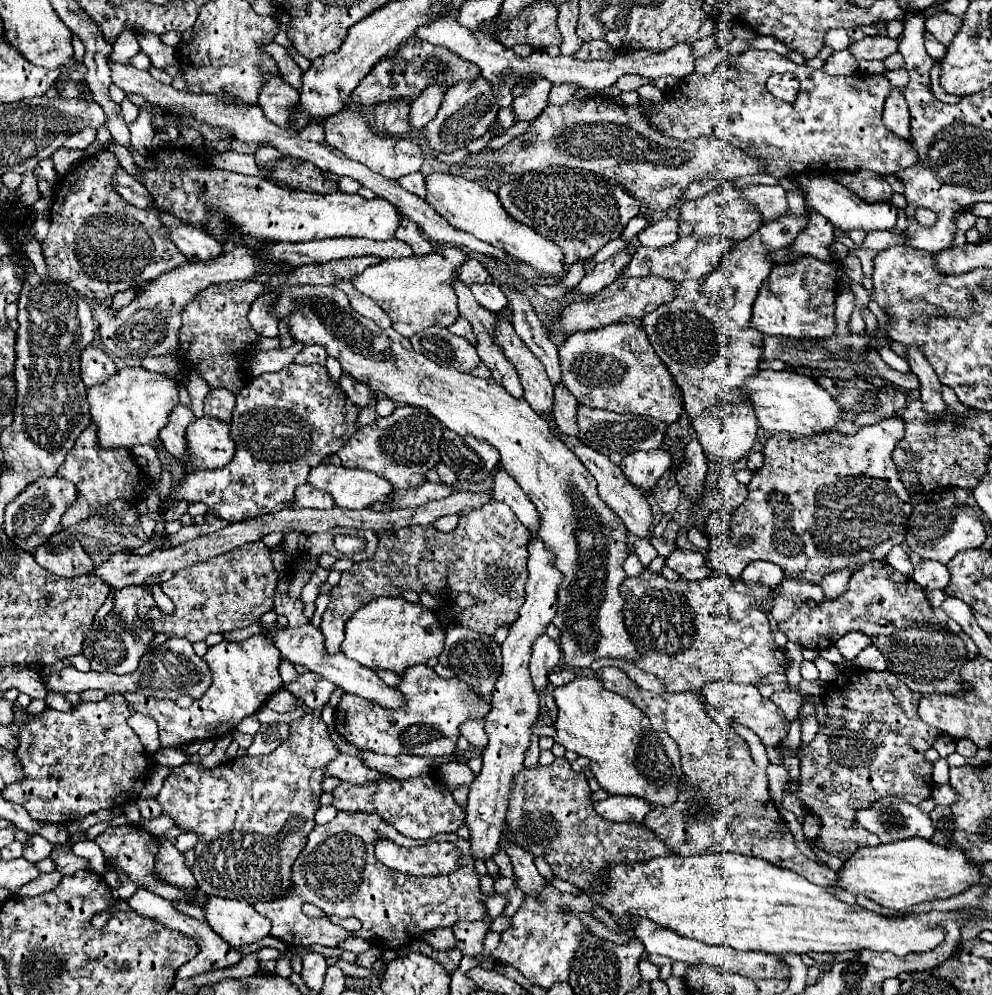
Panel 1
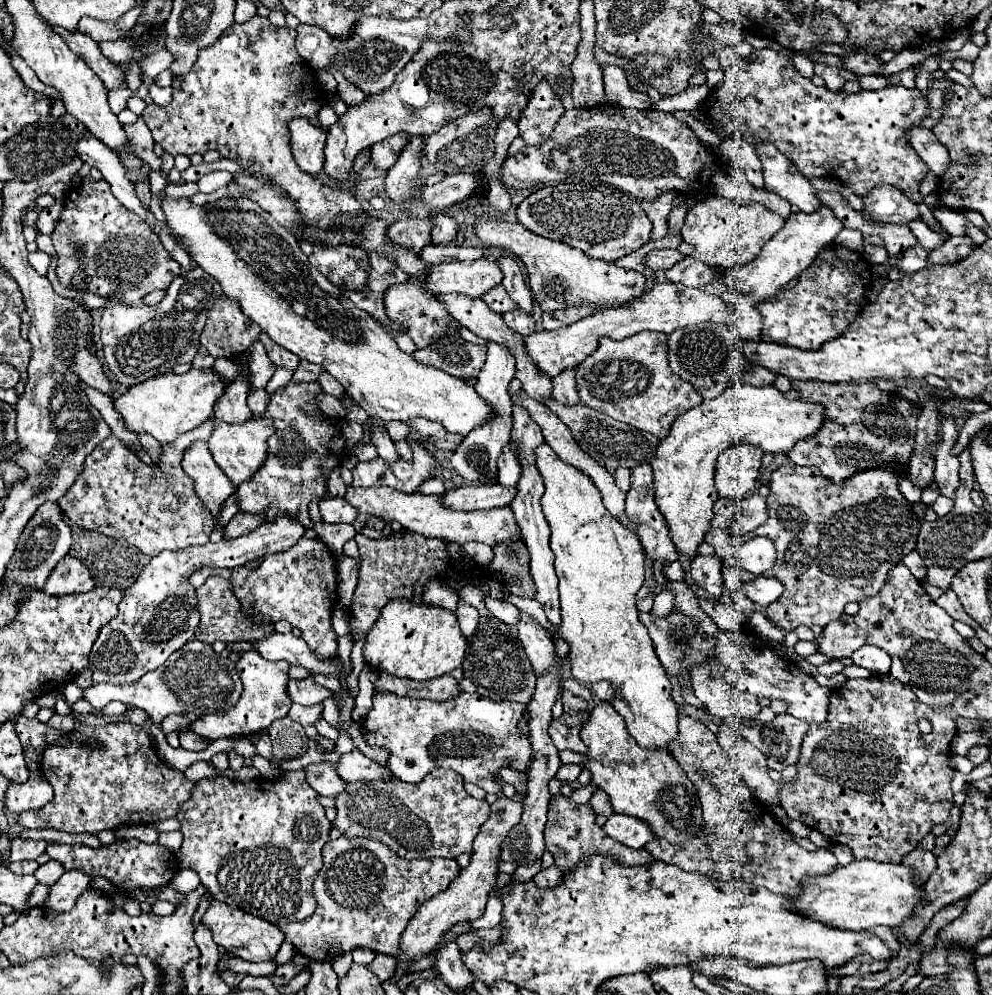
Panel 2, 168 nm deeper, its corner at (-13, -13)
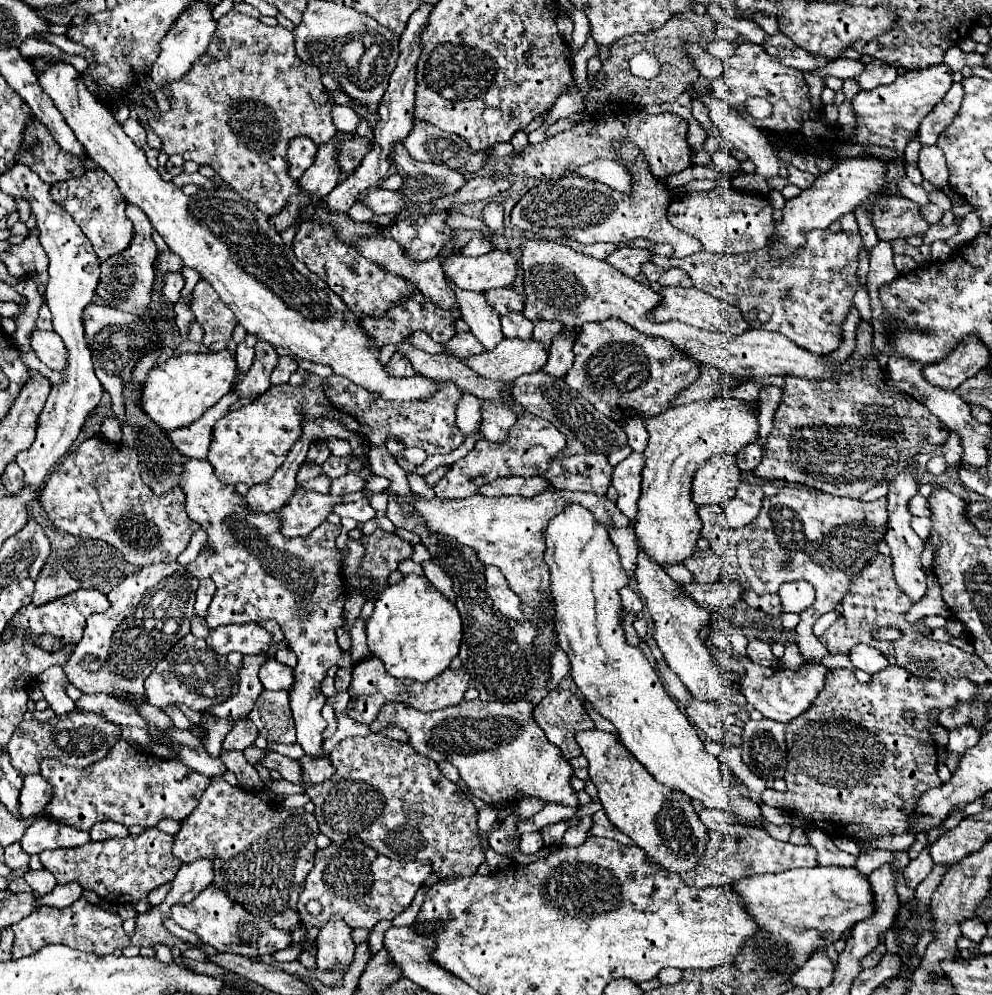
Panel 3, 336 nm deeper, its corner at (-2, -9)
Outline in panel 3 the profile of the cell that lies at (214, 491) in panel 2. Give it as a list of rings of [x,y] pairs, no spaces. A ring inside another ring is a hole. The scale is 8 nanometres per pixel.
[[[188,459],[186,469],[182,473],[182,491],[186,493],[186,513],[192,521],[196,521],[208,535],[208,549],[202,551],[194,563],[186,569],[196,579],[212,579],[216,583],[216,595],[208,607],[206,621],[208,627],[220,627],[230,623],[262,623],[276,621],[286,637],[288,647],[296,653],[298,665],[294,667],[294,685],[290,689],[290,709],[296,721],[298,745],[310,757],[326,757],[322,749],[322,731],[326,729],[326,721],[320,715],[326,697],[320,691],[320,683],[326,677],[328,669],[336,663],[342,667],[352,667],[352,659],[344,653],[336,643],[336,629],[344,625],[344,601],[346,587],[342,579],[342,553],[336,547],[336,537],[340,535],[342,525],[322,523],[314,533],[306,537],[284,537],[280,533],[282,517],[278,511],[274,513],[254,513],[248,509],[246,499],[236,491],[234,485],[226,485],[214,477],[214,469],[208,461]]]

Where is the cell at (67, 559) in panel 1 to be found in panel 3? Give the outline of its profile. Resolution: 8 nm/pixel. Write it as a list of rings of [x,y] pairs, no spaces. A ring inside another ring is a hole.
[[[42,569],[36,579],[36,591],[34,591],[32,603],[44,605],[44,603],[64,597],[76,589],[80,589],[80,583],[76,579],[72,579],[64,569],[58,569],[58,571]]]

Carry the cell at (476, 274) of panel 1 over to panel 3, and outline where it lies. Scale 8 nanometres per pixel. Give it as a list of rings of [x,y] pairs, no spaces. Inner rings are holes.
[[[512,287],[506,289],[490,289],[484,293],[492,309],[496,309],[500,315],[512,313],[512,311],[522,311],[524,309],[524,295],[516,293]]]

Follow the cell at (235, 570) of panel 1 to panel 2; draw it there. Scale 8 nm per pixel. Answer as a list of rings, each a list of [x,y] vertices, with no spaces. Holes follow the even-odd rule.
[[[209,577],[203,587],[197,589],[197,611],[201,615],[201,621],[195,629],[195,639],[205,645],[213,645],[215,641],[259,641],[275,633],[273,623],[255,623],[251,617],[245,617],[245,613],[241,611],[241,603],[235,597],[233,583],[223,577]]]

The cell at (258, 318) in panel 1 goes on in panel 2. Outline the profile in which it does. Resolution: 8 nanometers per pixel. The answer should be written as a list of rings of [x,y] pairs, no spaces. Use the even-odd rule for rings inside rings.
[[[265,333],[259,335],[259,341],[265,345],[269,359],[275,363],[275,367],[287,367],[287,369],[297,369],[299,365],[299,357],[293,357],[293,353],[289,353],[287,349],[281,349],[279,345],[273,345],[273,341],[269,341],[269,337],[265,337]]]

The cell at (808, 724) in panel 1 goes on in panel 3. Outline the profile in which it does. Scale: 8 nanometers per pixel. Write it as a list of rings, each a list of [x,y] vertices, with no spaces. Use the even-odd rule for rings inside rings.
[[[734,653],[734,659],[738,659],[746,667],[746,675],[740,679],[746,701],[754,705],[754,709],[760,711],[766,719],[782,721],[782,723],[792,721],[812,705],[814,697],[818,697],[818,693],[822,691],[824,677],[828,673],[828,669],[818,661],[804,663],[798,671],[788,671],[788,669],[766,669],[766,667],[754,665],[748,657],[736,655],[736,653]]]

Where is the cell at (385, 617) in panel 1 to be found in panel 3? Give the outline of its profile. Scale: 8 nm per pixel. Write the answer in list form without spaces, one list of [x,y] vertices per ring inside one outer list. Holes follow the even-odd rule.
[[[404,575],[404,581],[382,589],[376,597],[372,617],[366,621],[368,649],[380,657],[386,671],[398,679],[432,681],[458,655],[462,619],[456,603],[436,591],[424,575]]]

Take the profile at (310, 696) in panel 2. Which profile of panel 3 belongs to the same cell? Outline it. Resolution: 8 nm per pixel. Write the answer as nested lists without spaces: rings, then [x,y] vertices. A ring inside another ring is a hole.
[[[268,659],[262,667],[260,667],[260,681],[264,685],[264,689],[290,689],[294,683],[294,671],[282,663],[278,663],[276,659]]]

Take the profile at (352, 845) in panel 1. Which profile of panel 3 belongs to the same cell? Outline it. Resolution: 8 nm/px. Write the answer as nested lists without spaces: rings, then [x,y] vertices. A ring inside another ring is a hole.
[[[356,841],[332,843],[330,847],[316,851],[314,869],[308,873],[298,901],[300,921],[306,927],[320,929],[332,915],[338,915],[352,929],[372,929],[378,921],[394,919],[398,913],[402,913],[412,903],[416,891],[430,877],[430,873],[432,869],[428,861],[392,861]],[[310,899],[320,901],[322,905],[322,913],[318,917],[310,915],[306,909]]]

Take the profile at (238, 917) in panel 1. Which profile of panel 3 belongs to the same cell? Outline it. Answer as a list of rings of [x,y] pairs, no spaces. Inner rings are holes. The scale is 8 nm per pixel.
[[[210,883],[210,887],[206,887],[194,901],[186,905],[174,905],[170,917],[180,927],[196,933],[204,945],[210,945],[216,951],[228,951],[228,953],[238,953],[246,957],[262,957],[292,945],[290,931],[276,929],[270,921],[248,913],[242,905],[238,905],[236,901],[230,901],[230,897],[214,883]]]

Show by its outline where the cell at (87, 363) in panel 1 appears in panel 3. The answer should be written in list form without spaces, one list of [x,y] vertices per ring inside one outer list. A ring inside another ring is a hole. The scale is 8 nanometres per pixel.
[[[34,329],[30,335],[30,347],[38,355],[38,359],[50,369],[60,371],[66,367],[66,347],[54,331]]]

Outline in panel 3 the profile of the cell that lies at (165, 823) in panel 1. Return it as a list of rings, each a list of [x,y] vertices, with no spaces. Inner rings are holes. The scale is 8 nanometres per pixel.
[[[96,823],[94,829],[90,829],[92,841],[102,841],[102,839],[112,839],[112,837],[128,837],[128,829],[118,823]]]

